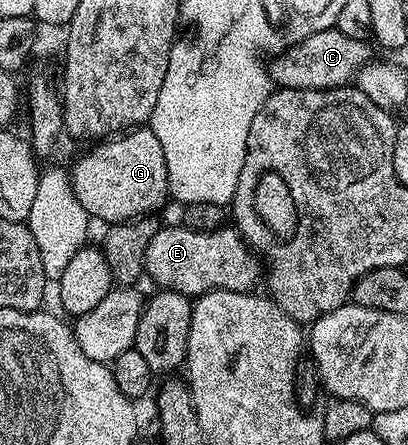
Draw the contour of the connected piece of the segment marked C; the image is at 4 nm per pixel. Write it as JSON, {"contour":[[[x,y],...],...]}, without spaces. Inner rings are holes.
{"contour":[[[336,27],[319,31],[308,37],[303,43],[292,45],[284,53],[274,56],[271,61],[271,76],[274,86],[283,89],[339,89],[348,86],[356,78],[359,70],[371,61],[370,42],[351,39],[343,35]]]}

